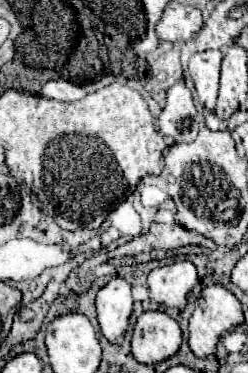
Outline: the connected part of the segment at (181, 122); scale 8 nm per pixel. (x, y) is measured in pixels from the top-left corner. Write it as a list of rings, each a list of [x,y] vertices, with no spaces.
[[[179,80],[167,90],[167,104],[157,120],[159,132],[167,138],[173,138],[175,142],[193,142],[197,138],[197,126],[191,126],[195,114],[197,114],[197,110],[195,110],[193,98],[191,98],[191,90],[185,86],[185,80]]]

